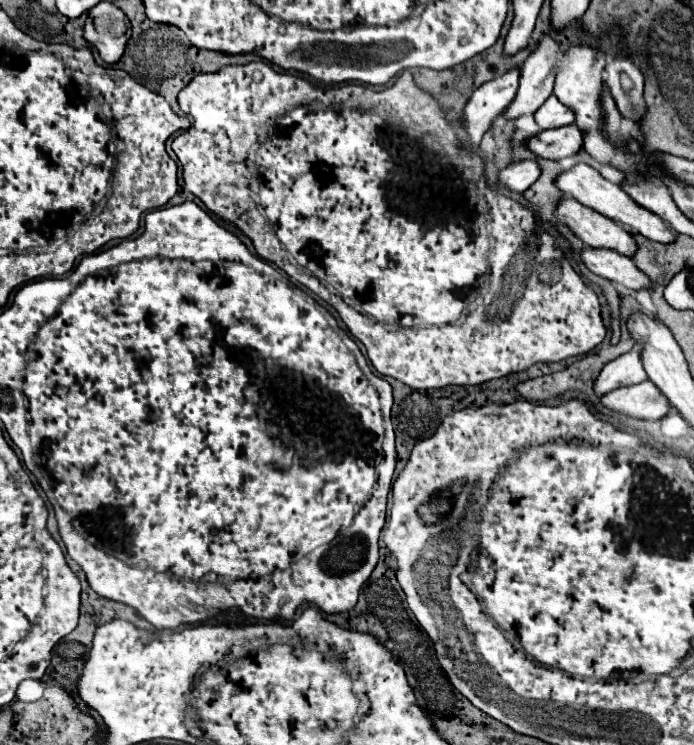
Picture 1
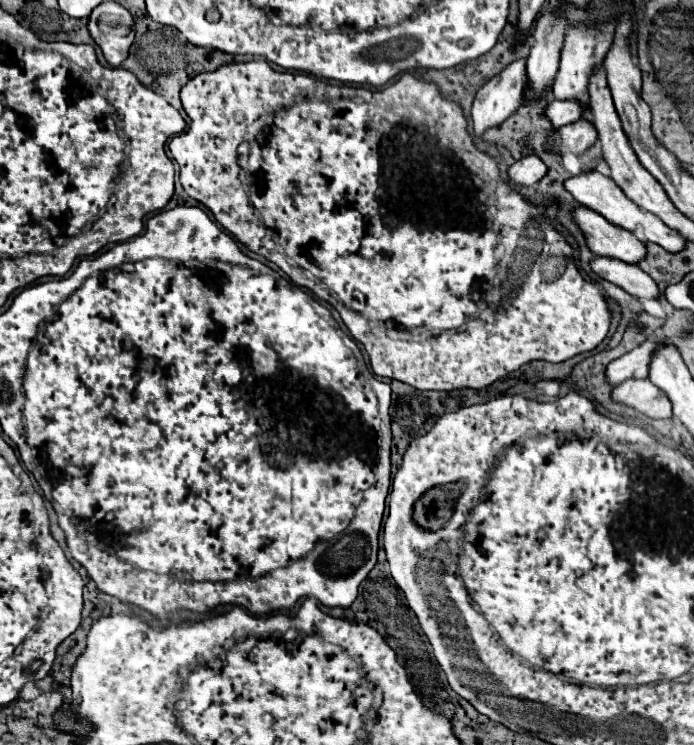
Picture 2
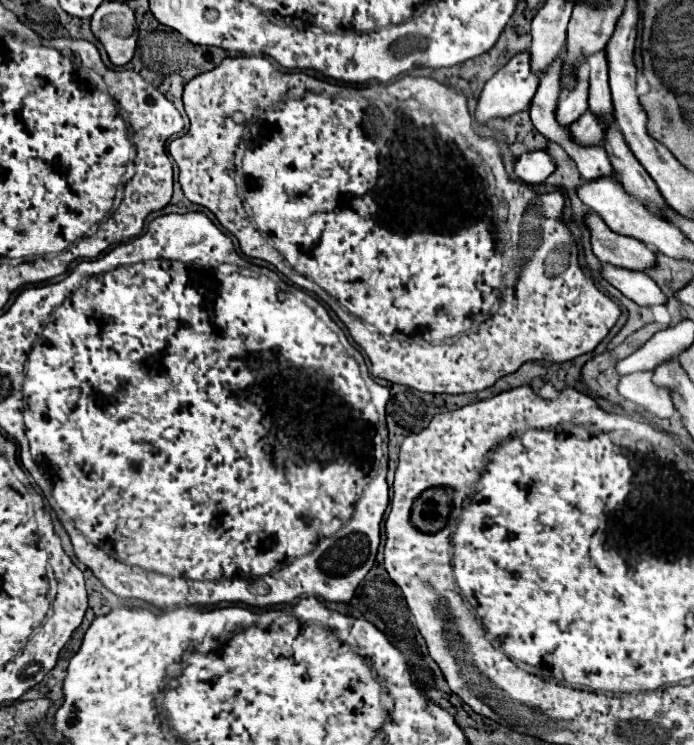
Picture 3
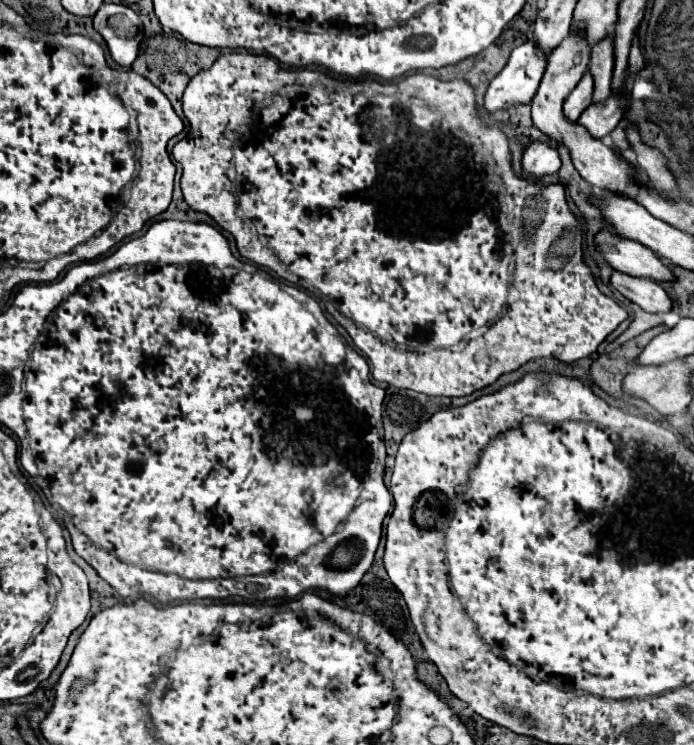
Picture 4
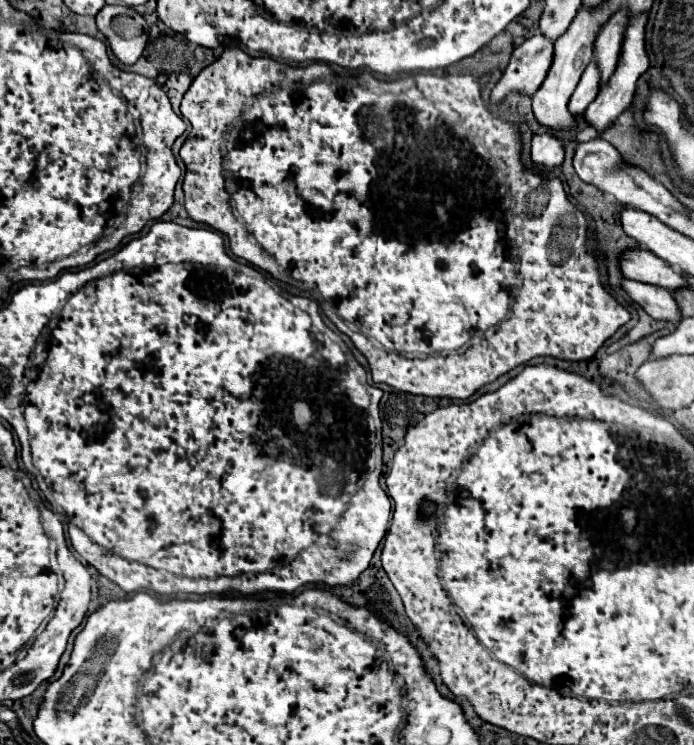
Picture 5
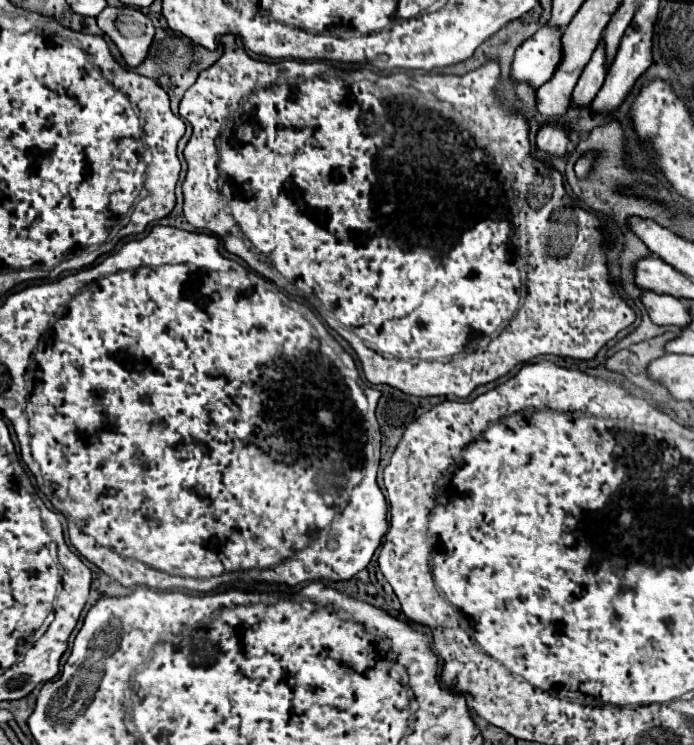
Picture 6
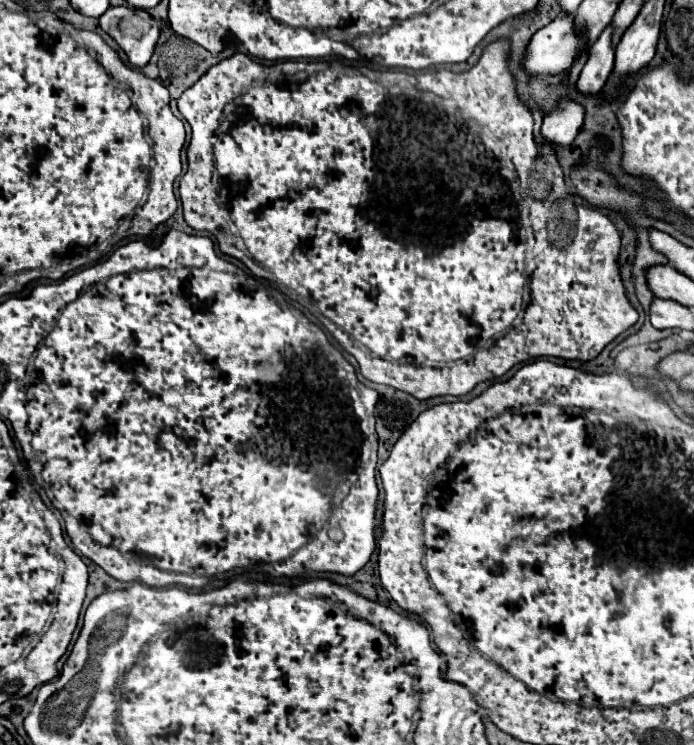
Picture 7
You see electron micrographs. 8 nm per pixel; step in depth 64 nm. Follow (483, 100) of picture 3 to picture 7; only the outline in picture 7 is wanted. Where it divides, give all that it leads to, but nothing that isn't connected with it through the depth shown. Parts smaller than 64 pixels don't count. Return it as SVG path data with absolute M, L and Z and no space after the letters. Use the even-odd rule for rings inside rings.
M558 14L532 36L524 52L522 70L530 76L556 76L572 66L580 48L584 48L584 40L574 32L574 18Z

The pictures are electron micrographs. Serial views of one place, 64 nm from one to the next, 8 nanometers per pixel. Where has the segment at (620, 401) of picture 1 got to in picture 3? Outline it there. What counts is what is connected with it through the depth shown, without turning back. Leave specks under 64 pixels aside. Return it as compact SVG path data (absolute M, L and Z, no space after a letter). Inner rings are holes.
M636 372L620 378L618 392L654 414L656 418L672 418L674 416L674 404L666 388L660 388L652 382L652 372Z

